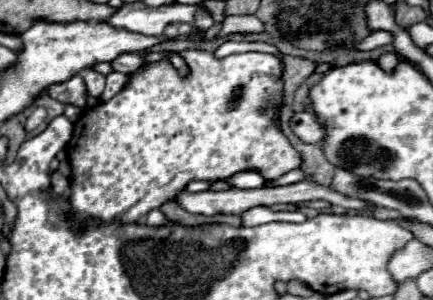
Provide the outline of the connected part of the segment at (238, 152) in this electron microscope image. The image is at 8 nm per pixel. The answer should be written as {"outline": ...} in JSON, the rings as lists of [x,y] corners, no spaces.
{"outline":[[[187,50],[181,56],[191,70],[187,78],[181,78],[167,60],[153,62],[131,76],[129,86],[111,100],[83,112],[83,130],[77,124],[67,144],[67,160],[71,166],[69,204],[75,228],[83,228],[89,220],[139,222],[149,210],[175,200],[191,180],[225,180],[241,170],[259,170],[267,180],[275,180],[299,168],[299,152],[273,124],[273,110],[281,106],[283,94],[277,56],[245,52],[215,58],[211,52],[201,50]]]}

